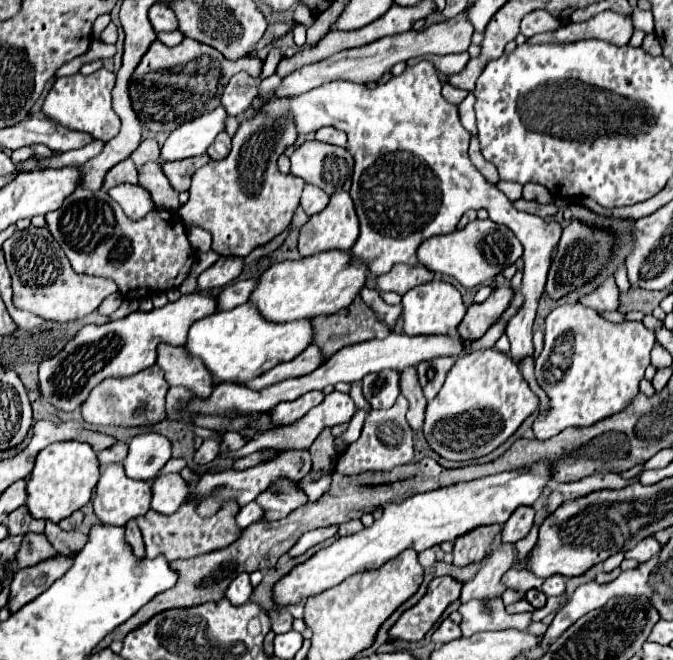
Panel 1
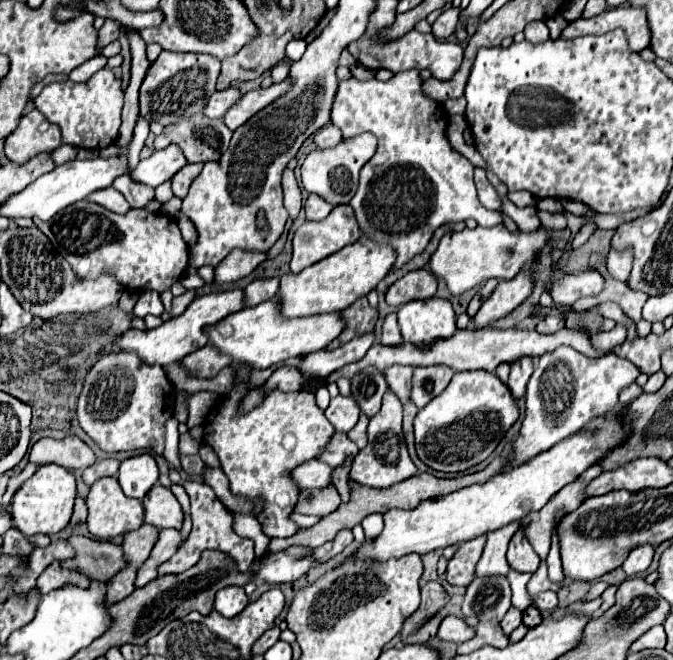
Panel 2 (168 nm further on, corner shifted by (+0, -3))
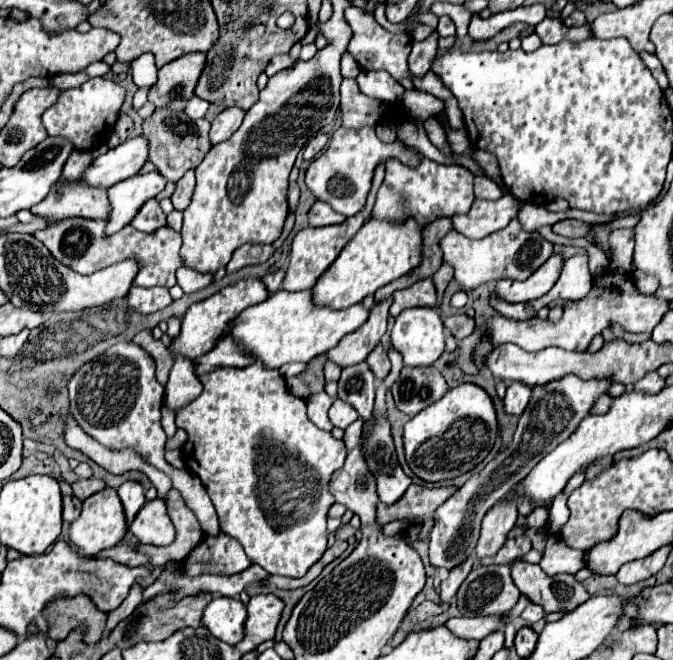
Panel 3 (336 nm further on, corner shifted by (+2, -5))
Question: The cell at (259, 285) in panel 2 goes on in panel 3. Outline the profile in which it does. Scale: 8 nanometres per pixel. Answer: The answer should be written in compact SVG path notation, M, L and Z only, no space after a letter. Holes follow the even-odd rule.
M278 270L276 274L268 274L268 276L264 276L264 278L262 278L262 282L266 284L266 290L268 290L270 294L280 290L280 284L282 284L282 280L284 280L284 272L282 272L282 270Z

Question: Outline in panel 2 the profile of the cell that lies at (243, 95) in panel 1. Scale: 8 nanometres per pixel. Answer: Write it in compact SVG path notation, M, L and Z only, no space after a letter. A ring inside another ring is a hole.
M232 86L232 88L226 88L222 92L214 92L212 96L208 96L206 100L206 106L204 106L204 114L208 118L222 118L226 114L226 110L236 104L240 100L240 94L238 94L238 88Z

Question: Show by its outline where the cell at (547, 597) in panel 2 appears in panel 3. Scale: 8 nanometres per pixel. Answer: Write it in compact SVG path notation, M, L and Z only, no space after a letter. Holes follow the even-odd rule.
M528 604L526 606L526 610L522 612L522 618L526 620L526 624L528 626L532 626L534 622L538 622L540 618L544 618L546 616L546 612L542 610L542 606L540 604Z

